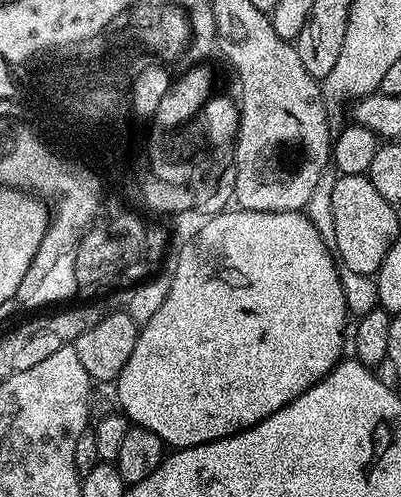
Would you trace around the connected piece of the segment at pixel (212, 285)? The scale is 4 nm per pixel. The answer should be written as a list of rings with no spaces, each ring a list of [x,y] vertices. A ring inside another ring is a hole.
[[[241,209],[230,210],[211,214],[209,216],[211,219],[195,233],[194,240],[179,253],[178,264],[174,267],[174,273],[169,276],[168,297],[152,318],[147,323],[141,324],[136,349],[132,349],[132,357],[128,357],[128,365],[124,365],[116,380],[118,386],[116,403],[121,414],[125,415],[133,426],[143,427],[156,433],[156,437],[160,437],[163,444],[170,446],[171,443],[171,448],[174,449],[211,443],[240,433],[249,427],[255,427],[260,421],[264,421],[272,413],[276,413],[281,407],[300,397],[300,393],[316,386],[328,372],[333,371],[334,366],[344,355],[342,342],[345,339],[347,342],[348,339],[348,327],[346,331],[348,312],[340,267],[327,240],[320,237],[312,220],[302,211],[260,213]]]

